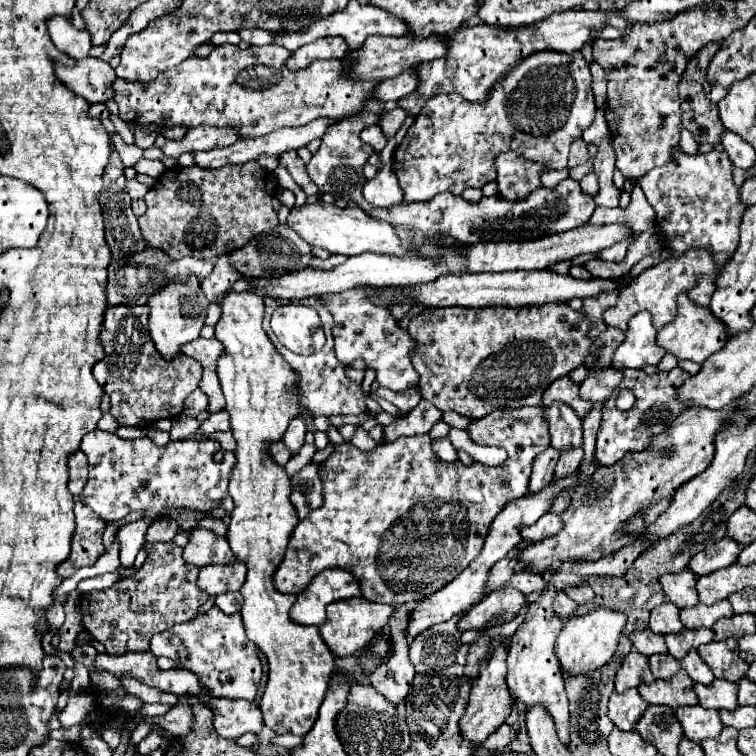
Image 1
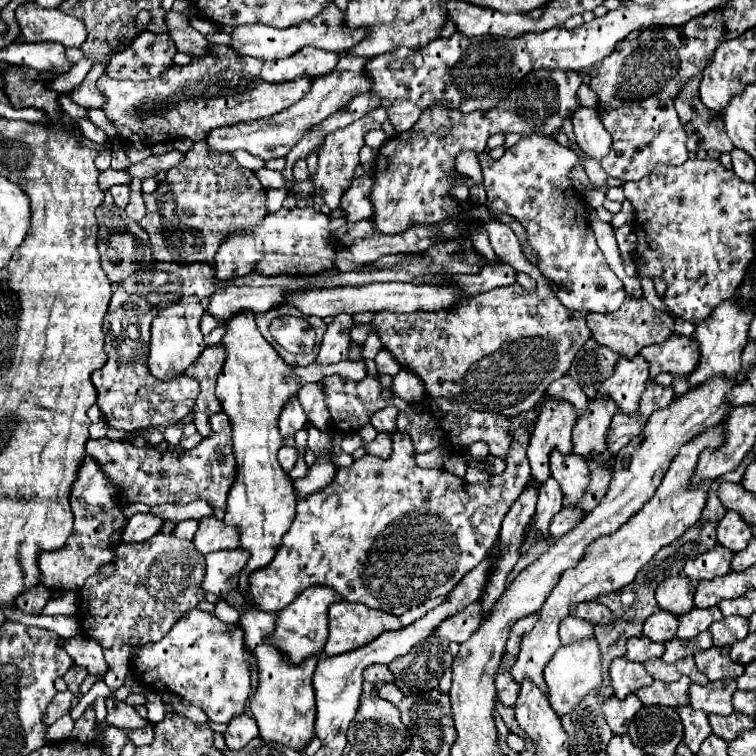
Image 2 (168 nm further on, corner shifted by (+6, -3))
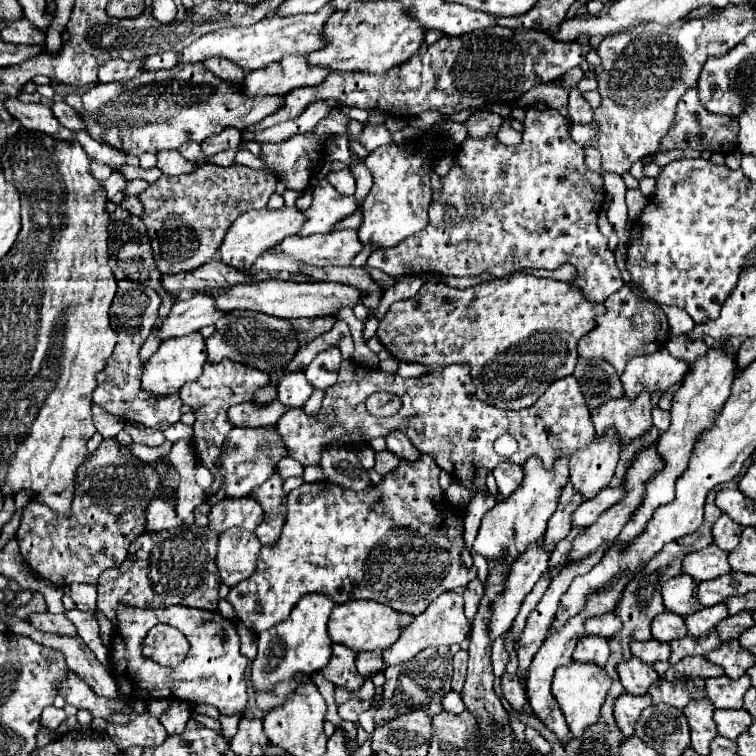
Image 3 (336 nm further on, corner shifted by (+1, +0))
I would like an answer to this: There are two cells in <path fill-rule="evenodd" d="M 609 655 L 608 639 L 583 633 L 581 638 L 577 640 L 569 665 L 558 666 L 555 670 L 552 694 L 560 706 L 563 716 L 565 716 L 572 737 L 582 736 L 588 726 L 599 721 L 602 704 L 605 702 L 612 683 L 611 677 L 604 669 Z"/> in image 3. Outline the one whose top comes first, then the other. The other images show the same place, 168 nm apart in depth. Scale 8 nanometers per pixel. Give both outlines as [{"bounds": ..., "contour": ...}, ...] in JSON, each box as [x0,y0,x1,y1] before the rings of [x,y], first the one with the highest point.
[{"bounds":[572,633,609,669],"contour":[[[583,633],[581,638],[577,640],[572,661],[590,662],[590,664],[599,665],[600,668],[604,669],[609,655],[608,639],[598,637],[598,635]]]},{"bounds":[552,661,611,737],"contour":[[[571,661],[569,665],[556,668],[552,681],[552,694],[565,716],[572,737],[582,736],[588,726],[599,721],[602,704],[605,702],[611,683],[607,671],[590,662]]]}]

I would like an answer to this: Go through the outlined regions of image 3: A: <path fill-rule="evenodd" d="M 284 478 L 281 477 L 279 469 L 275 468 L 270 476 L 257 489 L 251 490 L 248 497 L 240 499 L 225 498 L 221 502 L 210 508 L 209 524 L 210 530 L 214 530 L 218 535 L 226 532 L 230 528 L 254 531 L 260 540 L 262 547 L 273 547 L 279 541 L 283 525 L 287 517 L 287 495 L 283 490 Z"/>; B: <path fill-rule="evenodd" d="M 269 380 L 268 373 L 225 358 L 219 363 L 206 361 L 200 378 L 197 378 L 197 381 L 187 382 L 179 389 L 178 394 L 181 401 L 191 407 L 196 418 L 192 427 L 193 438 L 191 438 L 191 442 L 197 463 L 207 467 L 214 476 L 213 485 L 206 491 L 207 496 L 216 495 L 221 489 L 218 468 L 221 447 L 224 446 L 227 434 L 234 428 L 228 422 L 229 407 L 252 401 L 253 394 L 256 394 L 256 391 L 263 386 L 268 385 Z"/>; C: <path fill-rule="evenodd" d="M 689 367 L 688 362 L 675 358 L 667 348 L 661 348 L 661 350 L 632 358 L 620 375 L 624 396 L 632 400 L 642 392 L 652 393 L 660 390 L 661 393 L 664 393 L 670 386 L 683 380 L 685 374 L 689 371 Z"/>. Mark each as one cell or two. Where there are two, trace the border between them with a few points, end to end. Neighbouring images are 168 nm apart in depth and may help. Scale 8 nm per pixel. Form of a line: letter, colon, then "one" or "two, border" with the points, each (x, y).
A: two, border (248, 497), (251, 497), (261, 508), (262, 517), (254, 531)
B: one
C: one

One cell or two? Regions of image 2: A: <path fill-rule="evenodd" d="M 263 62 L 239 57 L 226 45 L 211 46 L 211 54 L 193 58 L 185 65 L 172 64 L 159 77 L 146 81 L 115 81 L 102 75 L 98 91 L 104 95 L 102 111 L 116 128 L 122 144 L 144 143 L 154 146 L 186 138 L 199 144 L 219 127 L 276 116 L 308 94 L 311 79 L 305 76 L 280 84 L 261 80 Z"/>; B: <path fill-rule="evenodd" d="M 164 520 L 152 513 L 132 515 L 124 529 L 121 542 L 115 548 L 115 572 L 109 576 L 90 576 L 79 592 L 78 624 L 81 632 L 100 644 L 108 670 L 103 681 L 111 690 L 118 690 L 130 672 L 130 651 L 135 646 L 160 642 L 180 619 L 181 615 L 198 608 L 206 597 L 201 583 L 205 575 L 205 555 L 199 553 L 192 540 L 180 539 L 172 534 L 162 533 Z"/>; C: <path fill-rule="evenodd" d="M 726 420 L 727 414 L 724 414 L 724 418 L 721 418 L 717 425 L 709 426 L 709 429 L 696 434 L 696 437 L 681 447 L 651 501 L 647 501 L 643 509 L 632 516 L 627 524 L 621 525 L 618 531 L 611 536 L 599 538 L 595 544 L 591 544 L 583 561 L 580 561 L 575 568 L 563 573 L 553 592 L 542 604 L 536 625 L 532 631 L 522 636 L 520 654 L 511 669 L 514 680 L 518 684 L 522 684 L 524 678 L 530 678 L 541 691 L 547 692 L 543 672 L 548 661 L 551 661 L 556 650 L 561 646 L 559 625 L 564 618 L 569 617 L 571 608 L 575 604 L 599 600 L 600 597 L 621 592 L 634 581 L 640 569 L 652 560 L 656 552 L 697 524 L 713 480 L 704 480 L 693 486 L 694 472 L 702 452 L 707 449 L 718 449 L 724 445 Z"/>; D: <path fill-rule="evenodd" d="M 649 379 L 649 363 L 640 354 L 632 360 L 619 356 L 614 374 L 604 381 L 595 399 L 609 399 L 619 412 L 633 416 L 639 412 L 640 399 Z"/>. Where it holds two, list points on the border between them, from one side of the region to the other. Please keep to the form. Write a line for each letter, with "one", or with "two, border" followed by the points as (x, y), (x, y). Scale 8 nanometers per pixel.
A: one
B: two, border (161, 532), (157, 532), (145, 540), (121, 542)
C: one
D: one

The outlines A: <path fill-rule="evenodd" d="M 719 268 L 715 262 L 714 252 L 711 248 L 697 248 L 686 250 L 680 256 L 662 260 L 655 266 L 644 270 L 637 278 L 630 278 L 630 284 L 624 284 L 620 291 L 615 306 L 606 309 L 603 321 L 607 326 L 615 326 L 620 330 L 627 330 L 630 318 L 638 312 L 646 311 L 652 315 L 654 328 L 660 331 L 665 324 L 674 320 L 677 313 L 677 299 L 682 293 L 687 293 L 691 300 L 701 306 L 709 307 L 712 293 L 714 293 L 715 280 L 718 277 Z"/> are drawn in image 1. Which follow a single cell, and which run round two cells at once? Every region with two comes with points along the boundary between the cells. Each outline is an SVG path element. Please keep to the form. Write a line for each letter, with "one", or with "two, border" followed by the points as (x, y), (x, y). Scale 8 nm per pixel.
A: two, border (717, 273), (701, 274), (696, 284), (686, 292)

